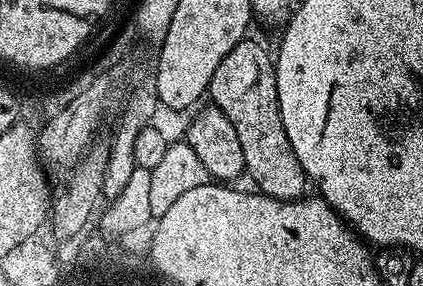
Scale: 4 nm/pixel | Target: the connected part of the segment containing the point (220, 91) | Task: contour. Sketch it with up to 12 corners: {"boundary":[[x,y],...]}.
{"boundary":[[244,38],[213,70],[209,100],[237,130],[264,196],[309,181],[281,126],[275,62]]}

